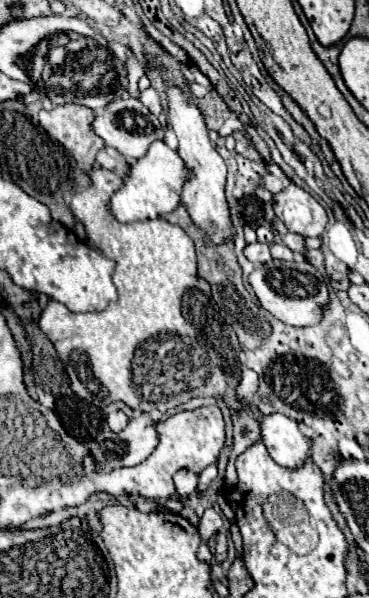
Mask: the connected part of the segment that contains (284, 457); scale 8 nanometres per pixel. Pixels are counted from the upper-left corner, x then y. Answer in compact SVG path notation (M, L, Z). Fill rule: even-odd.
M284 415L262 417L262 439L270 457L286 469L298 469L310 457L310 439Z

